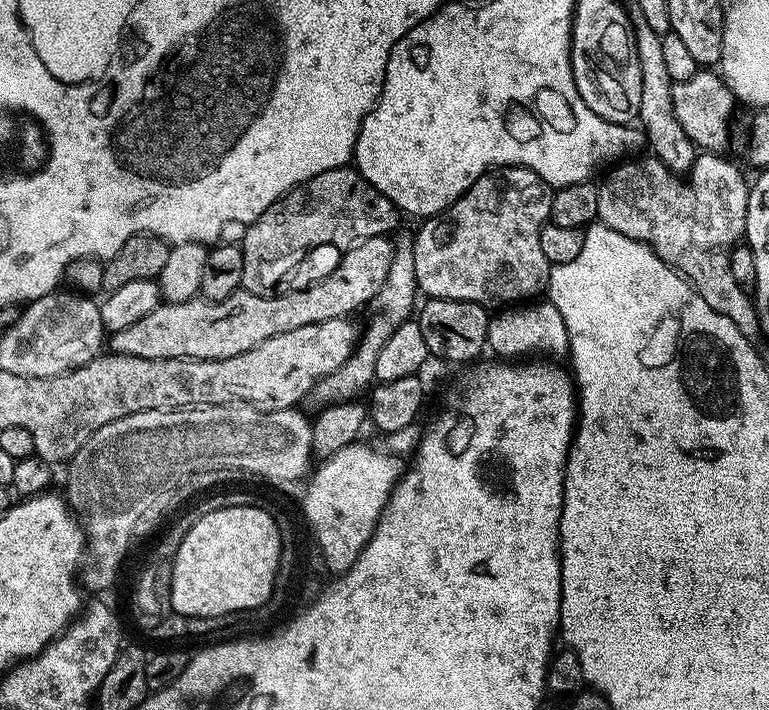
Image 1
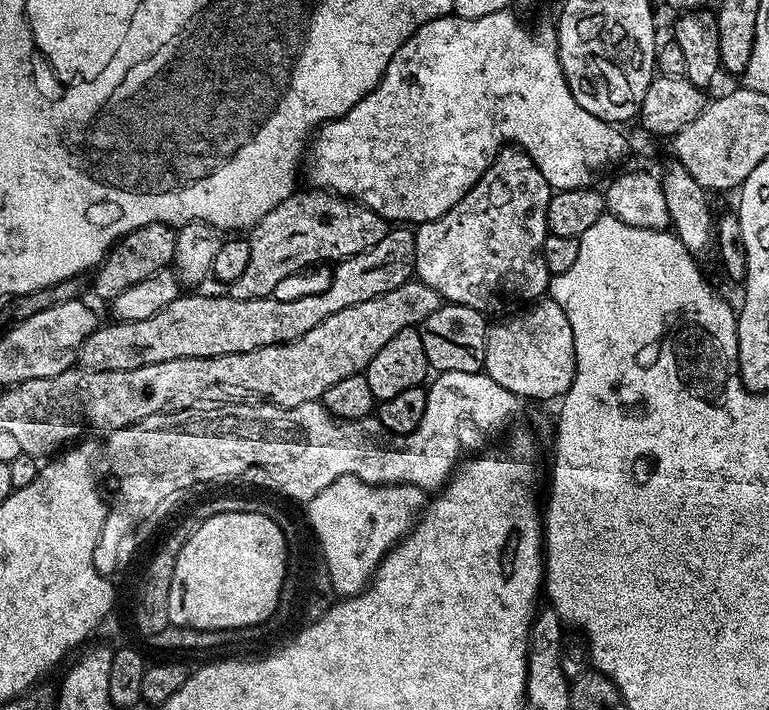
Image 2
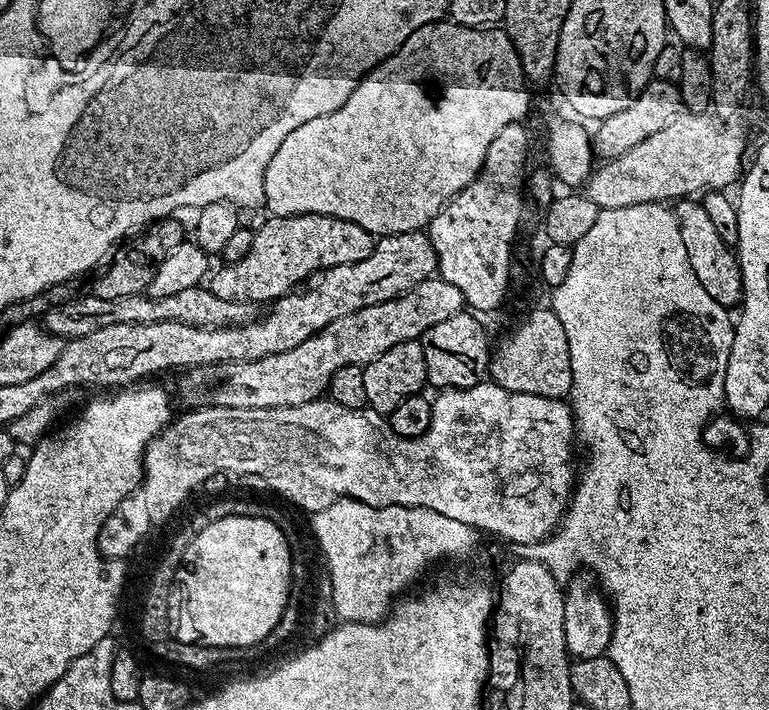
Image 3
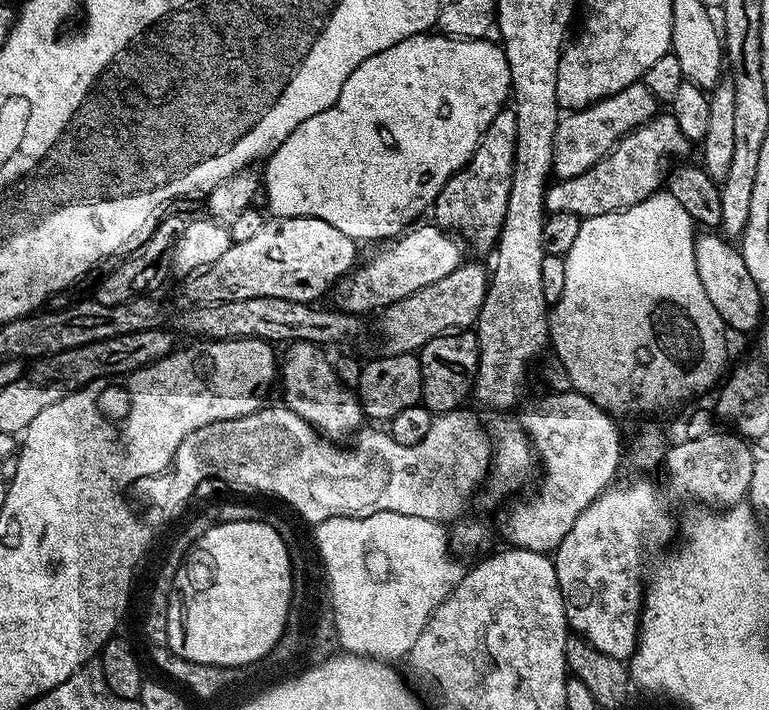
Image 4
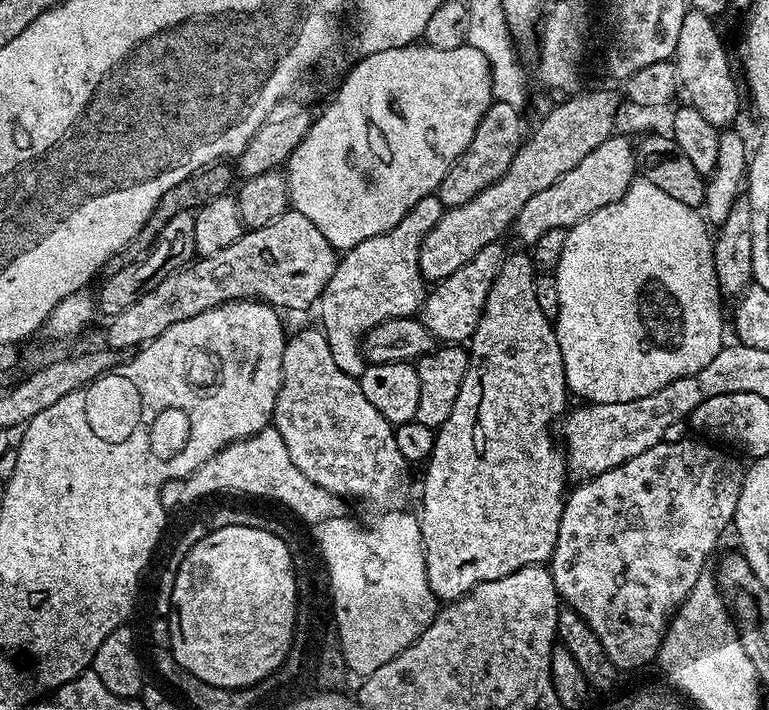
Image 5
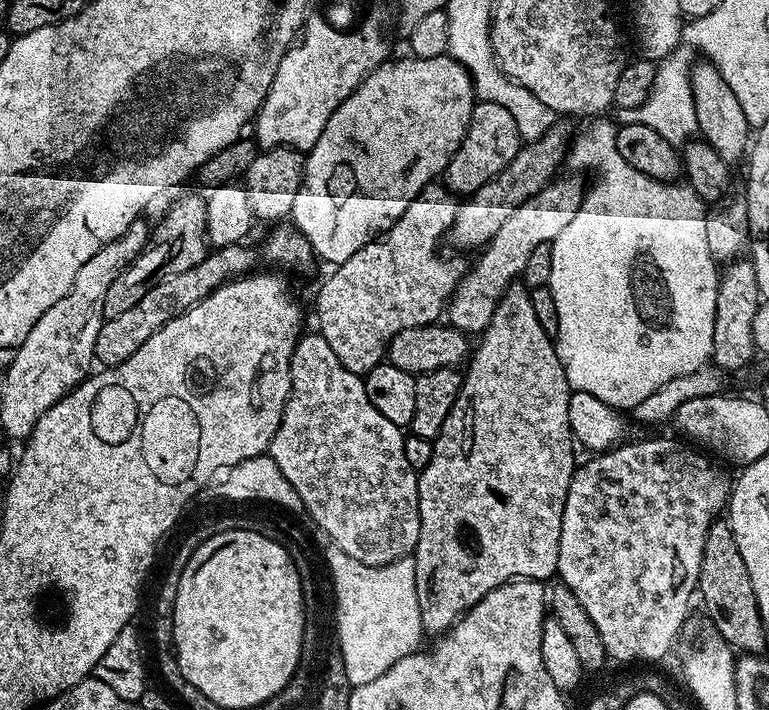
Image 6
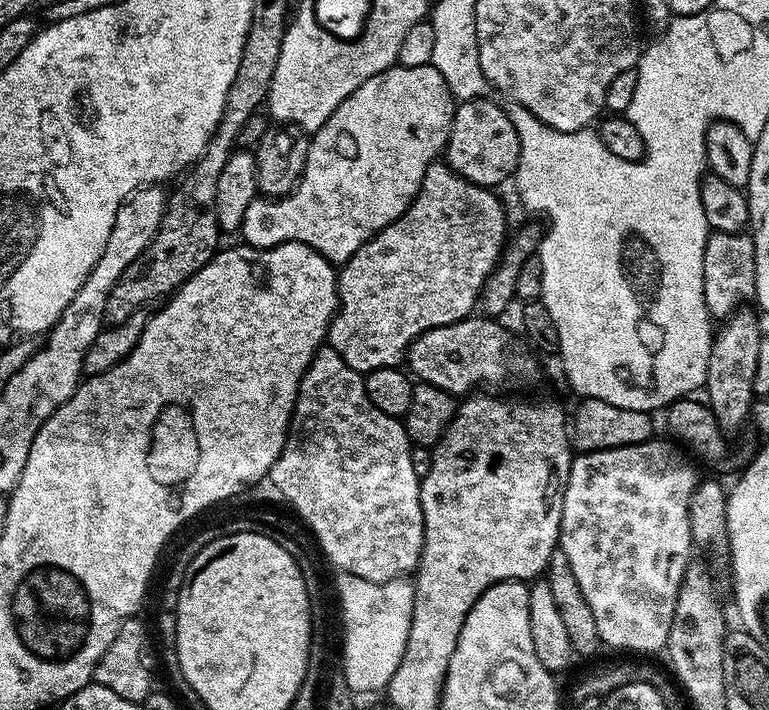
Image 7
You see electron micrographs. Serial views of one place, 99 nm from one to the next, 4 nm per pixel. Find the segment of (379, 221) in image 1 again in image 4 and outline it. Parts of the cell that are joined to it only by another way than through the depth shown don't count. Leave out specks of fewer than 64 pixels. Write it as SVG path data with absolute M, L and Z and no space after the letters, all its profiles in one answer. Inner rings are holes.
M277 216L265 219L262 230L254 238L246 242L232 244L218 262L209 268L201 268L183 281L184 296L193 305L221 304L234 302L242 298L286 298L290 302L311 304L319 301L324 291L342 276L352 271L356 260L357 241L352 240L342 230L330 226L330 222L322 222L322 218L313 216Z

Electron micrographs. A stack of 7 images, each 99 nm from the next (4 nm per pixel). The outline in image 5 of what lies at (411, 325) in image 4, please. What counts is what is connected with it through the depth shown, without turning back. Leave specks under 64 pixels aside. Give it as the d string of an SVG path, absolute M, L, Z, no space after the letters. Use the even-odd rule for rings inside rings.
M497 242L490 246L482 246L470 262L458 266L454 274L439 281L436 288L427 293L423 304L420 305L418 319L430 330L430 334L440 342L471 341L474 330L482 318L482 310L486 306L486 294L490 294L490 286L494 286L494 278L498 274L501 262L504 261L506 248Z

